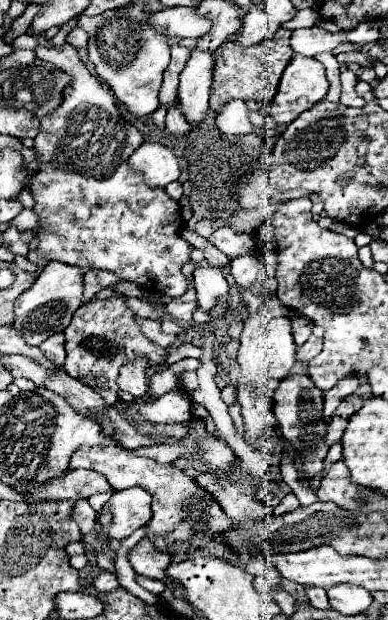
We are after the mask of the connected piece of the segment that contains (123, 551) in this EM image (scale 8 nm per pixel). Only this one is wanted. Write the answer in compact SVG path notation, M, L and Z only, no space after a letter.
M141 527L136 530L130 537L121 540L120 546L117 550L117 556L115 558L115 568L117 572L117 579L121 587L124 587L128 592L134 596L142 599L142 601L148 604L161 604L159 596L153 595L150 592L142 589L138 583L136 583L136 572L128 561L129 551L138 544L144 537L146 537L146 527Z

